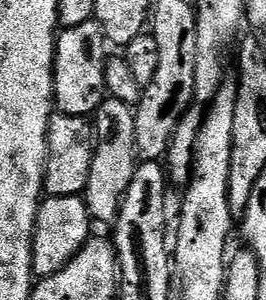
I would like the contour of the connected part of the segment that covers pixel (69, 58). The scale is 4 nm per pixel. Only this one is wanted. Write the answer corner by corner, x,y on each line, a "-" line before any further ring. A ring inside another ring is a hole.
82,23
58,32
53,69
54,106
64,115
94,116
105,98
103,68
109,58
109,44
94,23

